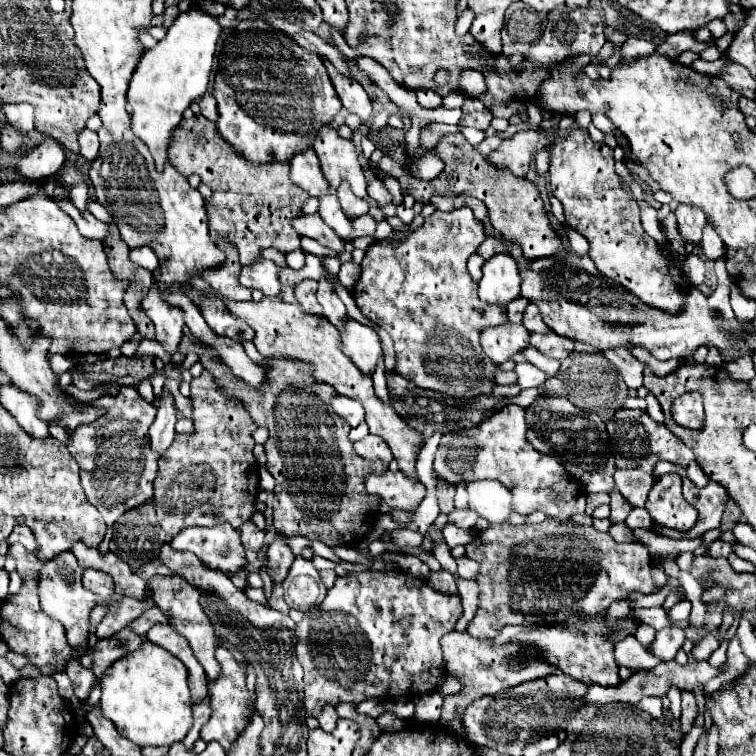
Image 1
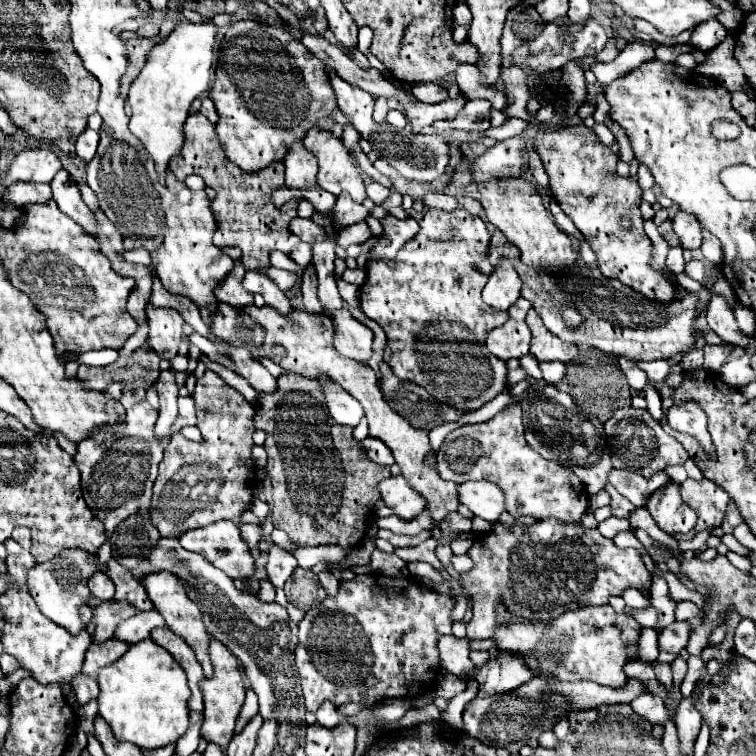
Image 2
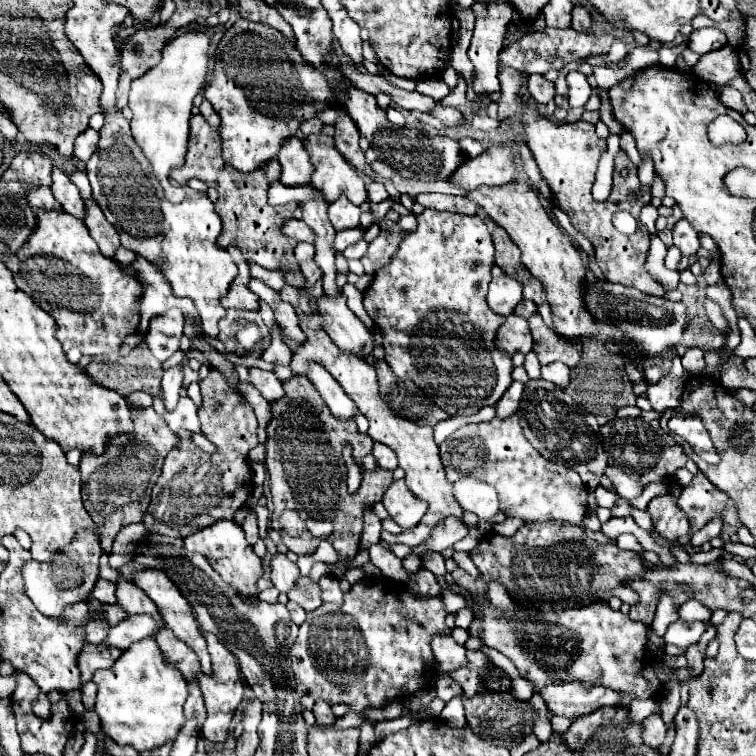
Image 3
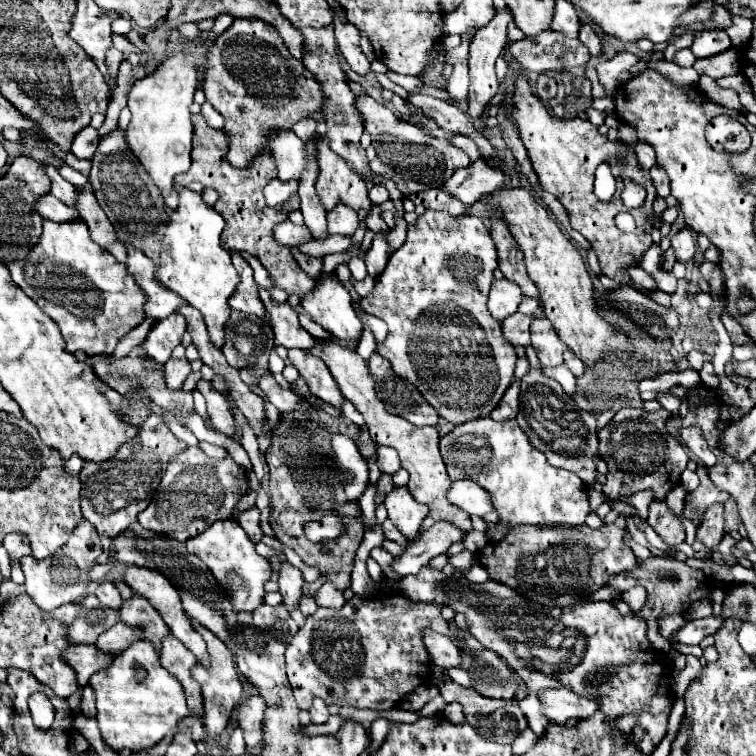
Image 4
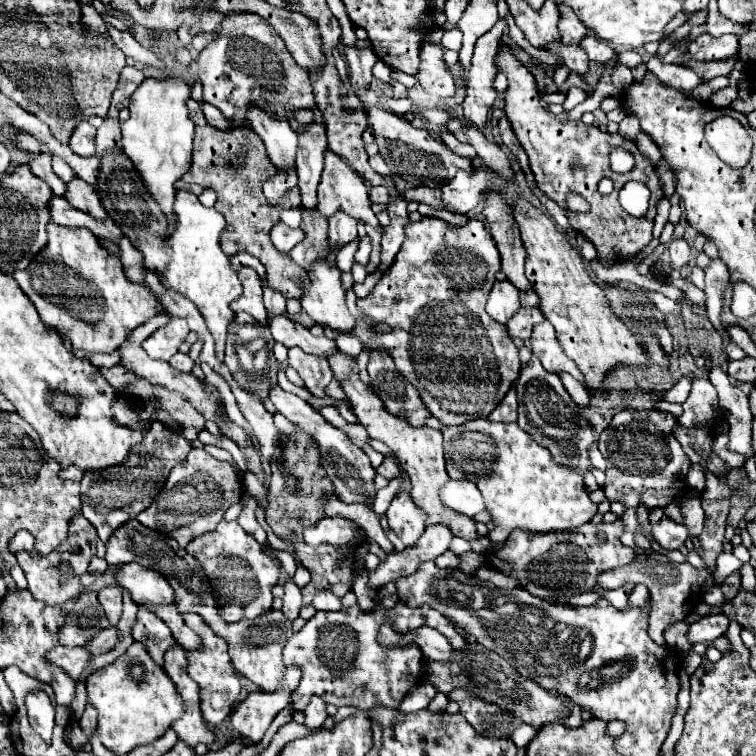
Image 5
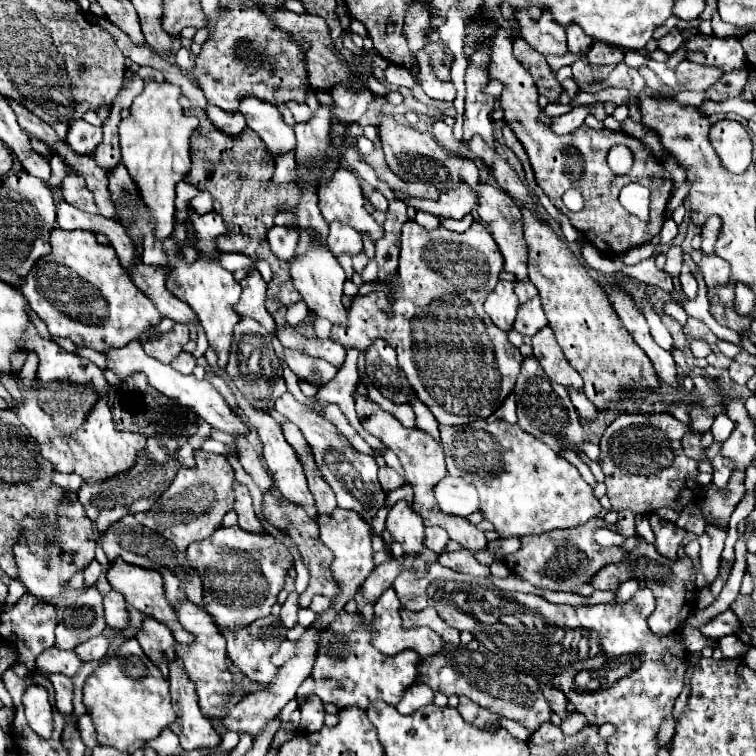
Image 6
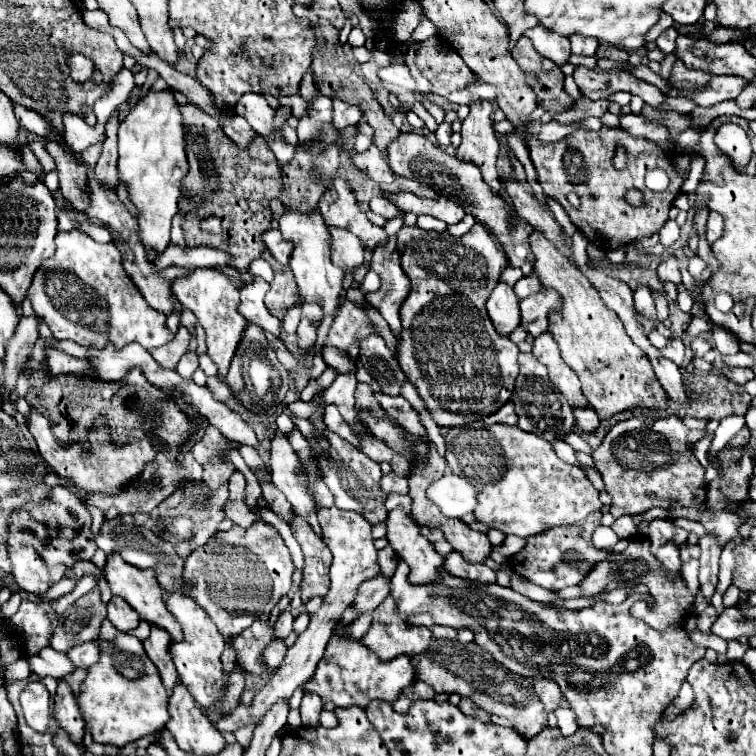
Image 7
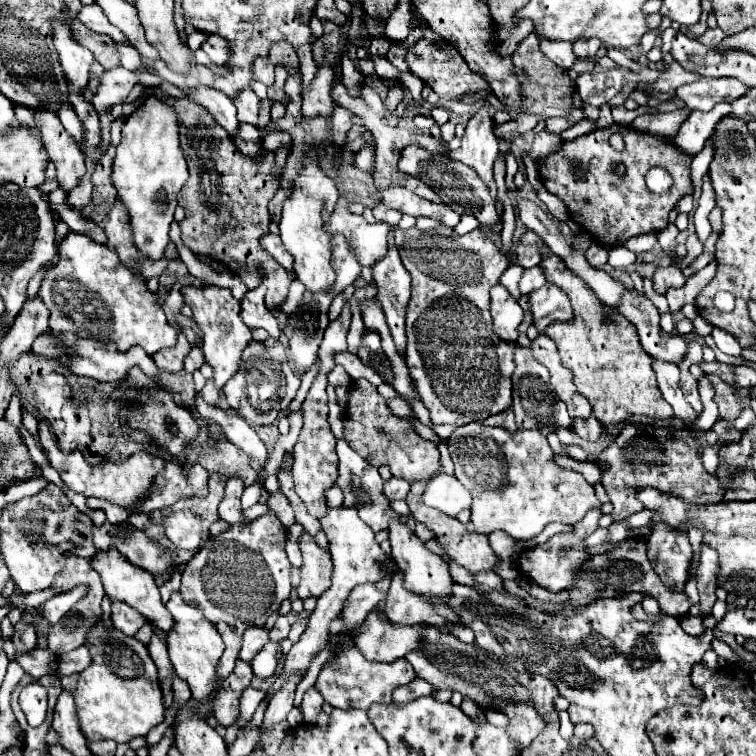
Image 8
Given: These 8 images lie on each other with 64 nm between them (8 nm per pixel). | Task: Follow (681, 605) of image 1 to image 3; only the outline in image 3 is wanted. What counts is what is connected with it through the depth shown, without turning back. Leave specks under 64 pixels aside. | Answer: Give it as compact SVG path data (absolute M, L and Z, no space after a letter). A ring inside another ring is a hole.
M688 600L678 608L678 616L680 616L680 620L704 620L706 622L706 620L710 620L712 612L698 600Z

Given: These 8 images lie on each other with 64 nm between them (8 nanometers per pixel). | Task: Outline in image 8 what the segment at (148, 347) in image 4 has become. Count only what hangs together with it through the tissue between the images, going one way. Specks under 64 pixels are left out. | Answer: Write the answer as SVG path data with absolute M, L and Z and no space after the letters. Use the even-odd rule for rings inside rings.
M180 332L178 334L178 342L172 348L164 348L160 352L154 354L154 362L160 370L166 372L180 372L182 370L182 360L186 358L186 354L190 352L190 344L186 340L186 336Z

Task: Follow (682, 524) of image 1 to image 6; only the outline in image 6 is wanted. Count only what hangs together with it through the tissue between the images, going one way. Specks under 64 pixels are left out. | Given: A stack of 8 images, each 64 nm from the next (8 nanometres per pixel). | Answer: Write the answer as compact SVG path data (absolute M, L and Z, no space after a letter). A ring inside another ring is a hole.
M654 512L650 514L650 524L652 524L654 536L656 536L656 542L654 542L656 550L658 550L662 556L666 556L666 558L676 560L676 552L678 552L680 544L682 544L684 538L686 538L686 530L682 530L680 526L676 526L676 524L660 518L660 516L654 514Z

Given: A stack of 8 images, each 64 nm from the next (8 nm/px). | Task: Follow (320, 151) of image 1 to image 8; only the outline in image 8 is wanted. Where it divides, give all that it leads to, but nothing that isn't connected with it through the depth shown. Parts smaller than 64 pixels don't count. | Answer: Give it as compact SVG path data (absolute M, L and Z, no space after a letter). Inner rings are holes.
M340 196L332 214L328 214L326 228L330 234L344 234L362 266L372 266L376 260L386 256L390 224L368 224L362 216L350 212L350 202Z

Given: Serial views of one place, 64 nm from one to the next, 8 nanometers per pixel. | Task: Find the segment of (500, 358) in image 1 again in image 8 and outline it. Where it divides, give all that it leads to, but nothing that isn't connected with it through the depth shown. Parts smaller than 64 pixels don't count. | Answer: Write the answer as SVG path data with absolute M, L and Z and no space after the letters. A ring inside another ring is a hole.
M546 284L536 292L528 294L528 306L532 314L532 326L538 332L544 332L552 320L570 320L572 308L568 304L568 296L556 288Z

